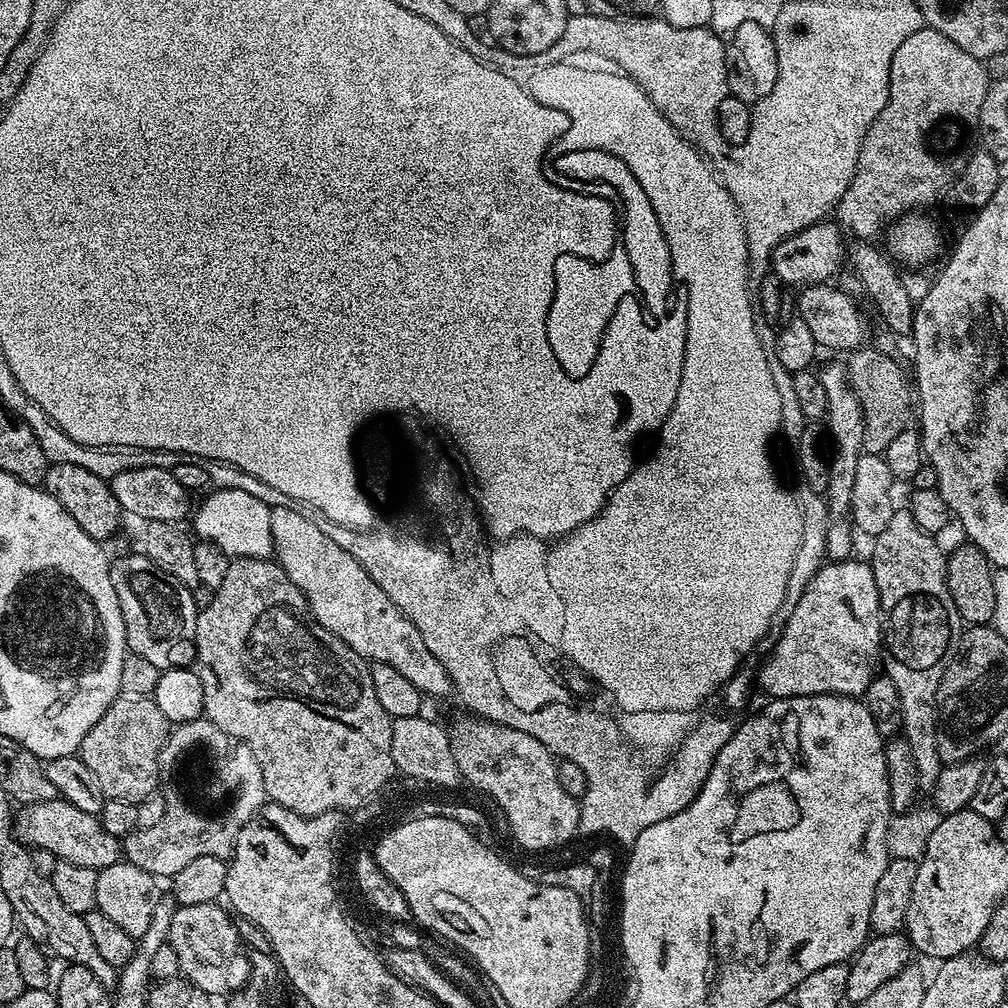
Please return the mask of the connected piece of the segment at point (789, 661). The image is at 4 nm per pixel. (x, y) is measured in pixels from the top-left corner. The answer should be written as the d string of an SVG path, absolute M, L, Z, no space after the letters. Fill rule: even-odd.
M849 558L825 563L810 582L789 620L784 623L784 632L768 660L760 668L758 688L768 698L785 700L795 696L841 695L853 698L867 693L876 676L874 649L883 639L883 621L880 614L880 595L871 565L867 561Z

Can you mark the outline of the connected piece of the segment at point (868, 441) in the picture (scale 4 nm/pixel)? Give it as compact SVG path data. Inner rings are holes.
M861 346L846 360L848 380L852 383L854 394L858 394L864 415L864 452L870 456L883 454L890 441L899 432L905 431L907 424L904 423L908 415L914 412L914 392L909 377L908 380L904 377L903 370L892 359L891 355L875 346Z

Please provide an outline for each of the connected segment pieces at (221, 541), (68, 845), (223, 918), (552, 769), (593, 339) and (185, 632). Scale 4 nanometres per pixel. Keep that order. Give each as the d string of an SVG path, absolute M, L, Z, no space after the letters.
M216 488L201 504L199 501L191 517L190 528L200 540L218 546L218 550L225 552L229 558L249 556L267 560L274 552L270 528L271 513L270 505L262 502L262 498L254 498L254 494L246 494L246 490Z
M59 798L50 802L23 805L15 815L14 830L24 844L49 849L57 859L71 862L74 866L100 871L116 864L122 856L119 837L103 830L97 815L86 814L84 810Z
M219 903L177 907L167 940L174 946L174 954L178 954L181 973L211 998L227 998L241 991L247 985L244 983L248 975L254 972L253 961L252 964L248 961L249 953L236 929L236 920L227 907L220 907Z
M467 714L450 724L454 762L458 762L463 783L485 792L504 811L512 827L512 840L532 847L556 844L572 833L576 807L571 795L558 783L557 757L538 738L522 734L510 726L496 724L475 714Z
M618 246L601 259L604 261L598 268L598 276L595 266L584 259L588 258L580 254L562 254L558 262L554 262L554 298L548 307L552 311L548 325L552 347L560 364L572 376L580 376L597 357L609 313L618 308L622 298L633 295L632 287L638 284L637 273L634 270L632 273L632 260L624 246Z
M146 555L120 556L111 561L114 594L118 594L118 602L122 610L122 618L126 626L127 651L146 658L153 666L161 670L165 668L186 668L196 658L196 617L198 603L192 595L193 589L187 588L178 578L166 574Z

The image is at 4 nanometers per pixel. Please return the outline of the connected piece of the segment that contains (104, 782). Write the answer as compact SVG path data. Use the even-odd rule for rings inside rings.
M119 695L106 714L94 722L90 734L82 738L80 760L98 778L102 794L109 800L128 800L137 805L153 795L161 783L160 751L168 740L170 725L166 714L158 710L155 699L146 696Z

